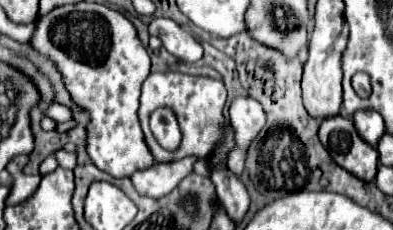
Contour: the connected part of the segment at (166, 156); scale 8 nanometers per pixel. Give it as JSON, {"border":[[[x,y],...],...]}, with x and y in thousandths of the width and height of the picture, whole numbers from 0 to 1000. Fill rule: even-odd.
{"border":[[[415,313],[415,322],[379,322],[369,365],[364,365],[364,409],[359,409],[359,470],[354,470],[354,513],[359,513],[359,557],[369,583],[369,617],[379,652],[389,661],[399,704],[440,704],[461,696],[471,678],[501,678],[501,687],[532,687],[547,617],[562,600],[557,539],[578,530],[567,504],[567,461],[578,426],[578,383],[562,348],[532,339],[532,330],[476,330],[455,313]],[[399,470],[440,470],[455,539],[461,539],[461,635],[450,652],[420,652],[410,626],[399,626],[394,591],[379,565],[379,504]]]}

